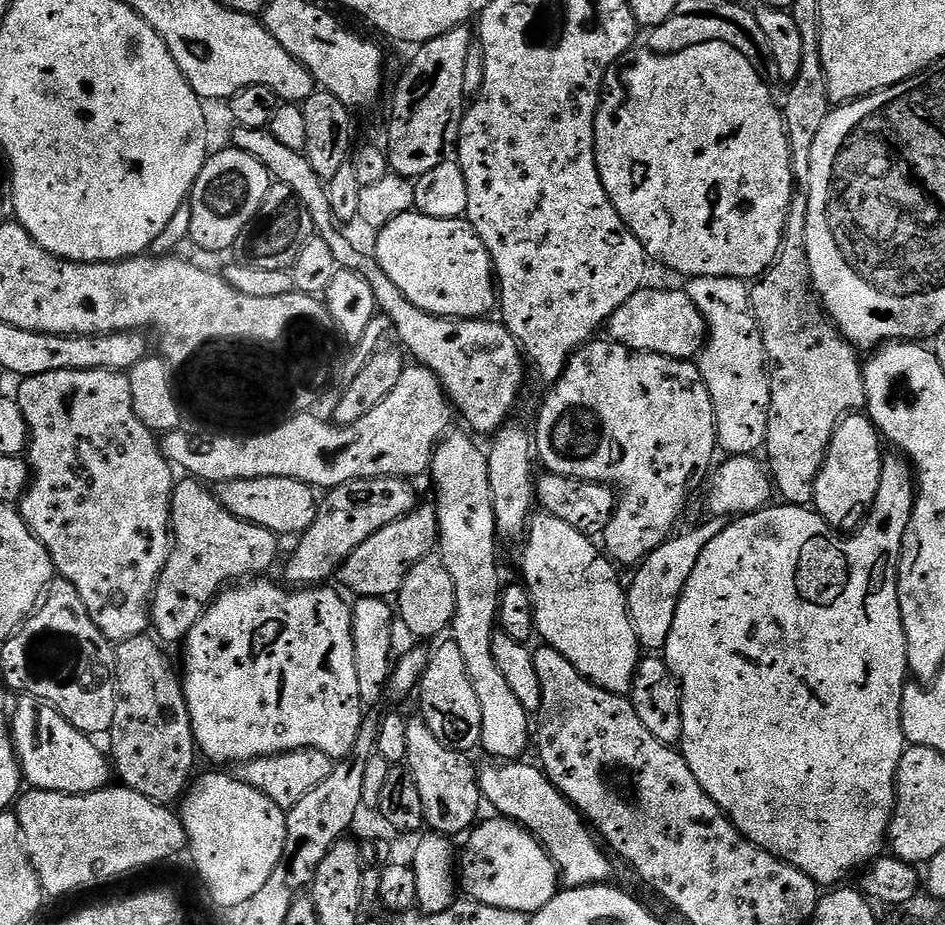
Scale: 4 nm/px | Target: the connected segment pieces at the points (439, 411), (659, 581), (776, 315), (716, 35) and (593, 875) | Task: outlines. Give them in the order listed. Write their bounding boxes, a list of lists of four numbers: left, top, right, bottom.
[[162,366,454,490],[626,515,730,651],[751,190,868,506],[646,8,785,98],[479,762,614,888]]

